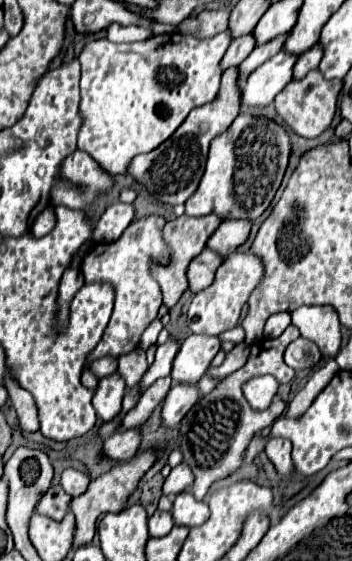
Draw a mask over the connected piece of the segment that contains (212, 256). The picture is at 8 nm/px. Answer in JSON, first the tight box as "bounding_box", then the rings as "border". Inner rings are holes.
{"bounding_box":[188,249,224,293],"border":[[[206,249],[202,251],[188,267],[188,281],[190,281],[190,291],[198,293],[200,289],[206,289],[208,285],[212,285],[216,269],[222,265],[224,257]]]}

